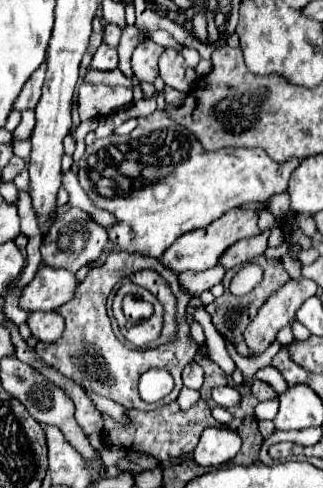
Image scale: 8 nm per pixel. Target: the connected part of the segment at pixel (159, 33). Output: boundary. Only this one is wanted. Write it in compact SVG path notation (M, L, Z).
M157 30L154 32L144 32L146 37L152 38L156 43L160 44L161 46L172 47L178 51L181 51L183 46L176 42L171 34L164 30Z

